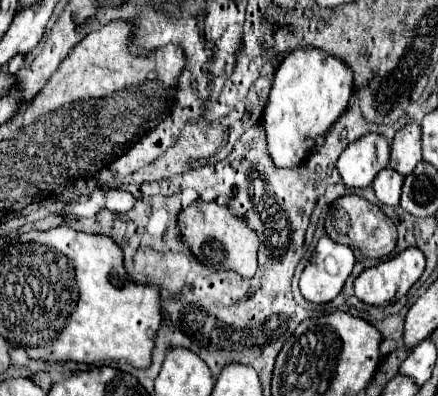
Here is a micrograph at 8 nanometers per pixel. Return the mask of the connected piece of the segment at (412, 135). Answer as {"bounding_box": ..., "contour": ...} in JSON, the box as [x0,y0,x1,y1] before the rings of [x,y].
{"bounding_box":[390,122,422,176],"contour":[[[416,122],[406,124],[402,130],[396,132],[392,146],[390,146],[390,168],[408,176],[414,166],[422,160],[422,146],[420,146],[420,126]]]}

